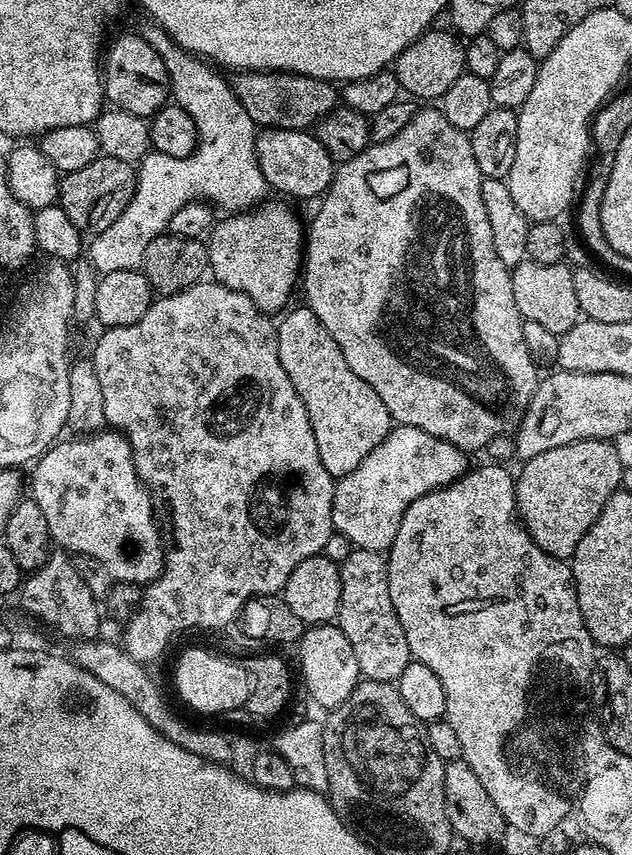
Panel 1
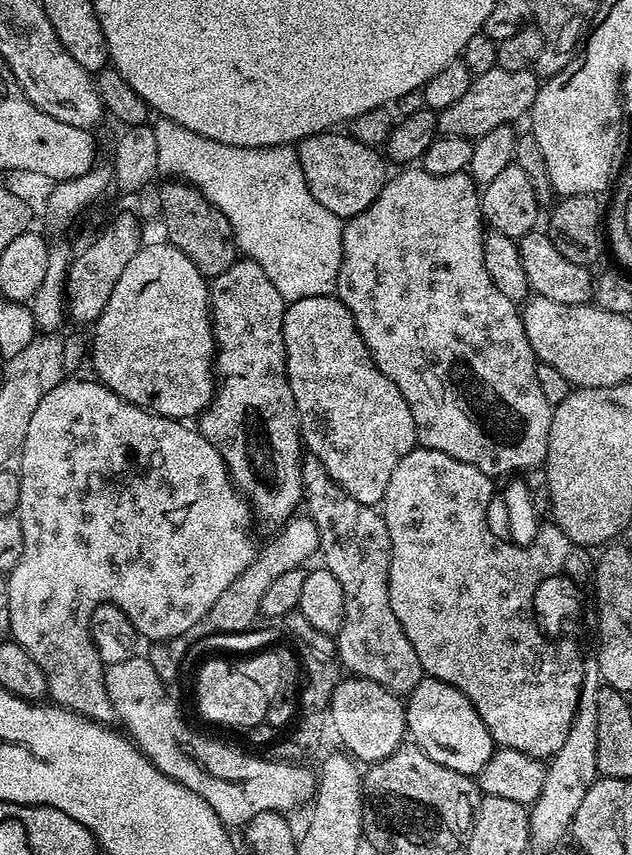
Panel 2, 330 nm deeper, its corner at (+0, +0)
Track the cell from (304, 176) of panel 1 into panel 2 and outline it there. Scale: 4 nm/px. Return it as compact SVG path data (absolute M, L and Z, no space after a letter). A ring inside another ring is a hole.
M340 130L319 132L301 140L296 153L310 194L314 194L330 214L341 218L362 214L362 210L378 198L384 189L384 181L390 176L384 169L385 157L377 149L362 146L362 142Z

